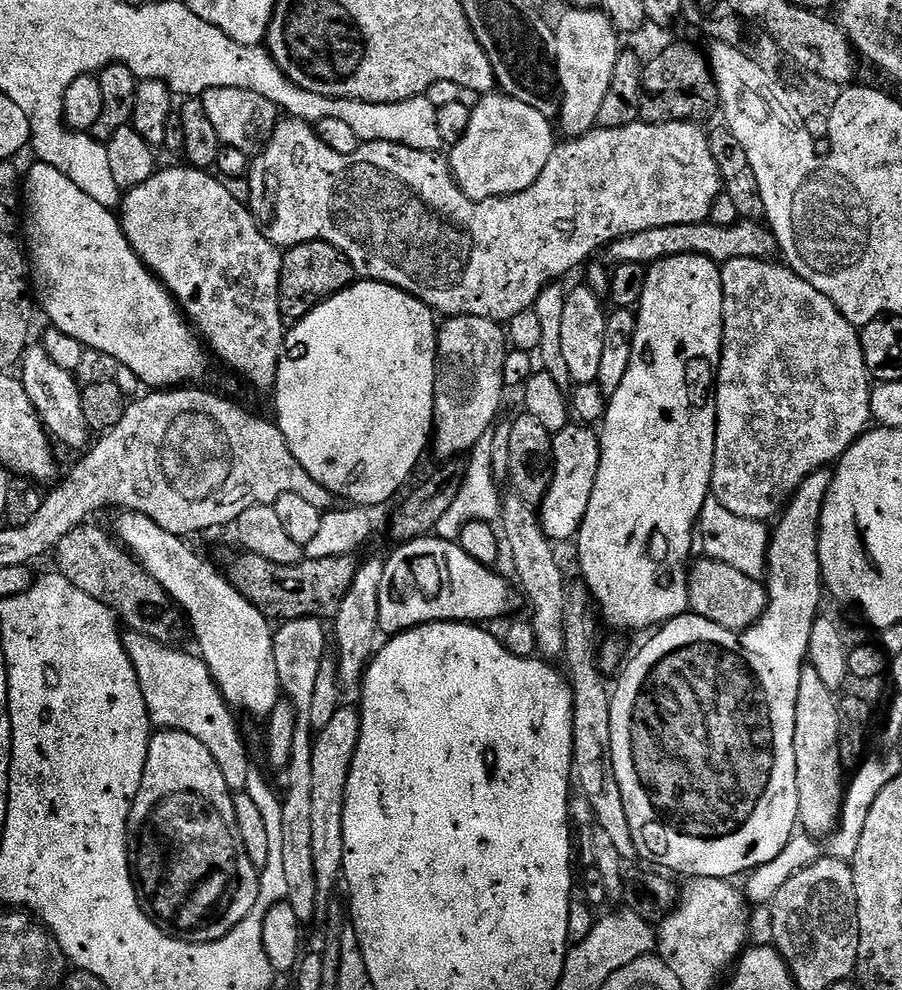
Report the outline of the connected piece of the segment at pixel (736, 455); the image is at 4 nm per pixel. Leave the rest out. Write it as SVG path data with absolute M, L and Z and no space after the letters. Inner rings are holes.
M754 257L734 258L732 261L726 261L720 269L720 277L722 278L722 294L724 295L724 324L732 324L736 320L738 314L738 288L764 288L770 292L776 290L776 294L780 292L780 300L776 298L778 306L782 306L782 344L778 342L778 354L772 352L772 356L758 356L758 354L738 354L738 332L732 330L724 330L724 349L720 351L720 366L716 369L716 382L714 385L714 399L716 401L716 449L714 450L714 466L712 467L712 491L711 495L722 506L726 506L732 514L738 514L740 518L750 518L751 520L771 521L787 505L792 499L792 495L800 488L800 483L808 477L811 472L819 472L825 466L831 465L833 462L839 461L844 451L850 447L853 442L865 432L869 431L870 423L873 419L872 414L872 389L873 381L868 375L868 367L866 366L866 358L862 354L862 346L860 345L860 334L857 325L854 325L845 318L834 306L834 302L829 296L824 296L819 292L811 279L799 276L796 272L791 272L788 268L783 268L780 264L774 263L771 259L756 259ZM756 396L758 398L758 414L754 414L752 406L746 406L746 400Z

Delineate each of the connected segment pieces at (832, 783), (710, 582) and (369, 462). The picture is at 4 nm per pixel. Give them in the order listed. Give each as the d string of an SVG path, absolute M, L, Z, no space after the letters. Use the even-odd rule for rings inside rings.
M805 666L802 670L802 678L800 679L800 686L798 688L798 706L796 707L796 773L798 774L798 810L800 811L800 818L798 821L799 827L803 829L808 836L812 838L825 838L831 837L835 833L840 823L840 810L844 807L844 798L846 795L846 768L841 764L840 761L840 714L839 714L839 703L838 696L828 689L829 681L825 677L820 676L818 671L811 666Z
M700 558L689 567L689 609L700 617L732 631L744 631L760 620L768 605L767 587L726 563Z
M365 280L353 282L347 288L343 288L338 294L334 294L329 300L322 301L310 314L295 321L287 329L284 338L284 350L280 357L280 364L276 367L276 384L288 384L284 388L284 408L292 412L288 416L289 424L284 433L286 442L298 458L298 462L317 482L332 491L333 497L345 496L345 501L356 506L370 504L387 505L388 500L396 496L396 491L412 476L412 471L420 464L424 451L429 451L430 441L434 436L432 419L436 411L436 374L438 371L438 357L436 355L436 337L438 335L438 316L428 305L423 304L416 296L410 296L400 288L384 284L380 280Z

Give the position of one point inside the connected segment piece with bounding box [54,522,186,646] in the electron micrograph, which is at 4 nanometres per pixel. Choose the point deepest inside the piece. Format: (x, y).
(93, 563)

